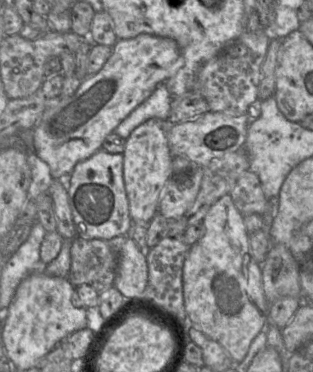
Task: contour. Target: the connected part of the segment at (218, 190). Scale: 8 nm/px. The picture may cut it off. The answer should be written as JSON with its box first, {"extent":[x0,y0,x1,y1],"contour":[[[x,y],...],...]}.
{"extent":[168,149,249,235],"contour":[[[239,149],[211,160],[203,171],[200,190],[191,208],[179,218],[168,219],[168,235],[183,234],[189,226],[202,222],[210,207],[229,194],[239,177],[249,171],[249,160],[246,152]]]}

